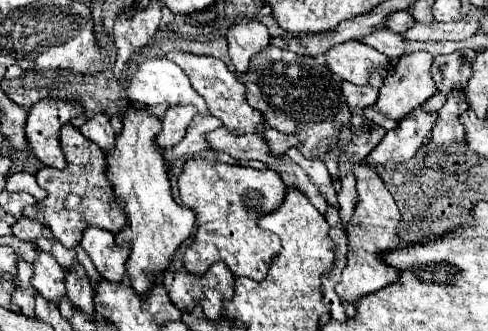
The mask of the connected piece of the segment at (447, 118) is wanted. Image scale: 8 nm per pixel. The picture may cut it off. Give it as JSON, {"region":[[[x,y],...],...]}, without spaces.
{"region":[[[451,93],[447,97],[447,103],[437,111],[437,121],[433,125],[431,131],[431,143],[441,149],[441,147],[451,147],[457,141],[465,139],[465,129],[459,121],[459,115],[465,113],[467,109],[467,101],[465,97],[459,97],[455,93]]]}

